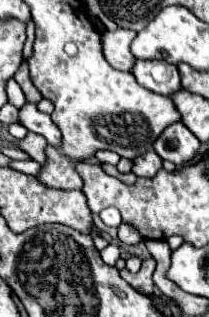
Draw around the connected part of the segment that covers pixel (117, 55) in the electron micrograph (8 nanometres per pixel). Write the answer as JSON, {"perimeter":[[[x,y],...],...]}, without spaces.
{"perimeter":[[[116,28],[114,32],[102,32],[102,46],[108,64],[116,70],[130,70],[136,58],[130,52],[130,42],[134,40],[134,30]]]}

